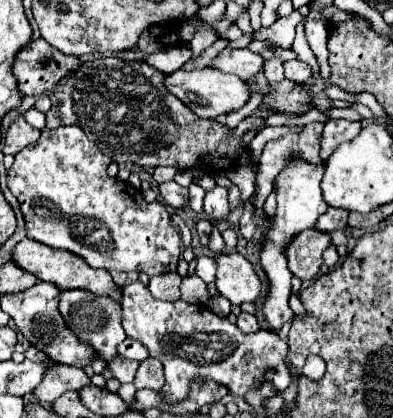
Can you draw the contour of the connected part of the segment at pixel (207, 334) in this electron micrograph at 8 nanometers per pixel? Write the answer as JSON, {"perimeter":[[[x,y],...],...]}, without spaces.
{"perimeter":[[[132,282],[122,288],[122,324],[126,336],[140,340],[150,350],[150,356],[162,358],[166,372],[166,384],[162,388],[162,396],[166,396],[166,400],[170,402],[178,402],[188,396],[192,378],[210,378],[214,382],[224,384],[234,396],[244,396],[250,388],[254,388],[256,380],[266,372],[266,368],[272,368],[274,364],[284,364],[284,358],[288,354],[288,344],[270,330],[244,334],[238,330],[236,324],[230,324],[228,318],[216,316],[204,304],[188,304],[184,300],[174,300],[174,302],[156,300],[142,282]]]}

